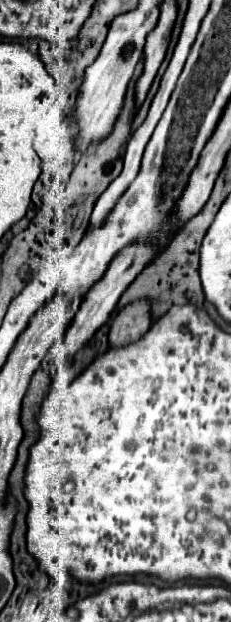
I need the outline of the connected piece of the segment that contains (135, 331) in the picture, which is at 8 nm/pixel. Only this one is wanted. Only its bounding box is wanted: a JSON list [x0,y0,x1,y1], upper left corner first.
[110,302,152,348]

